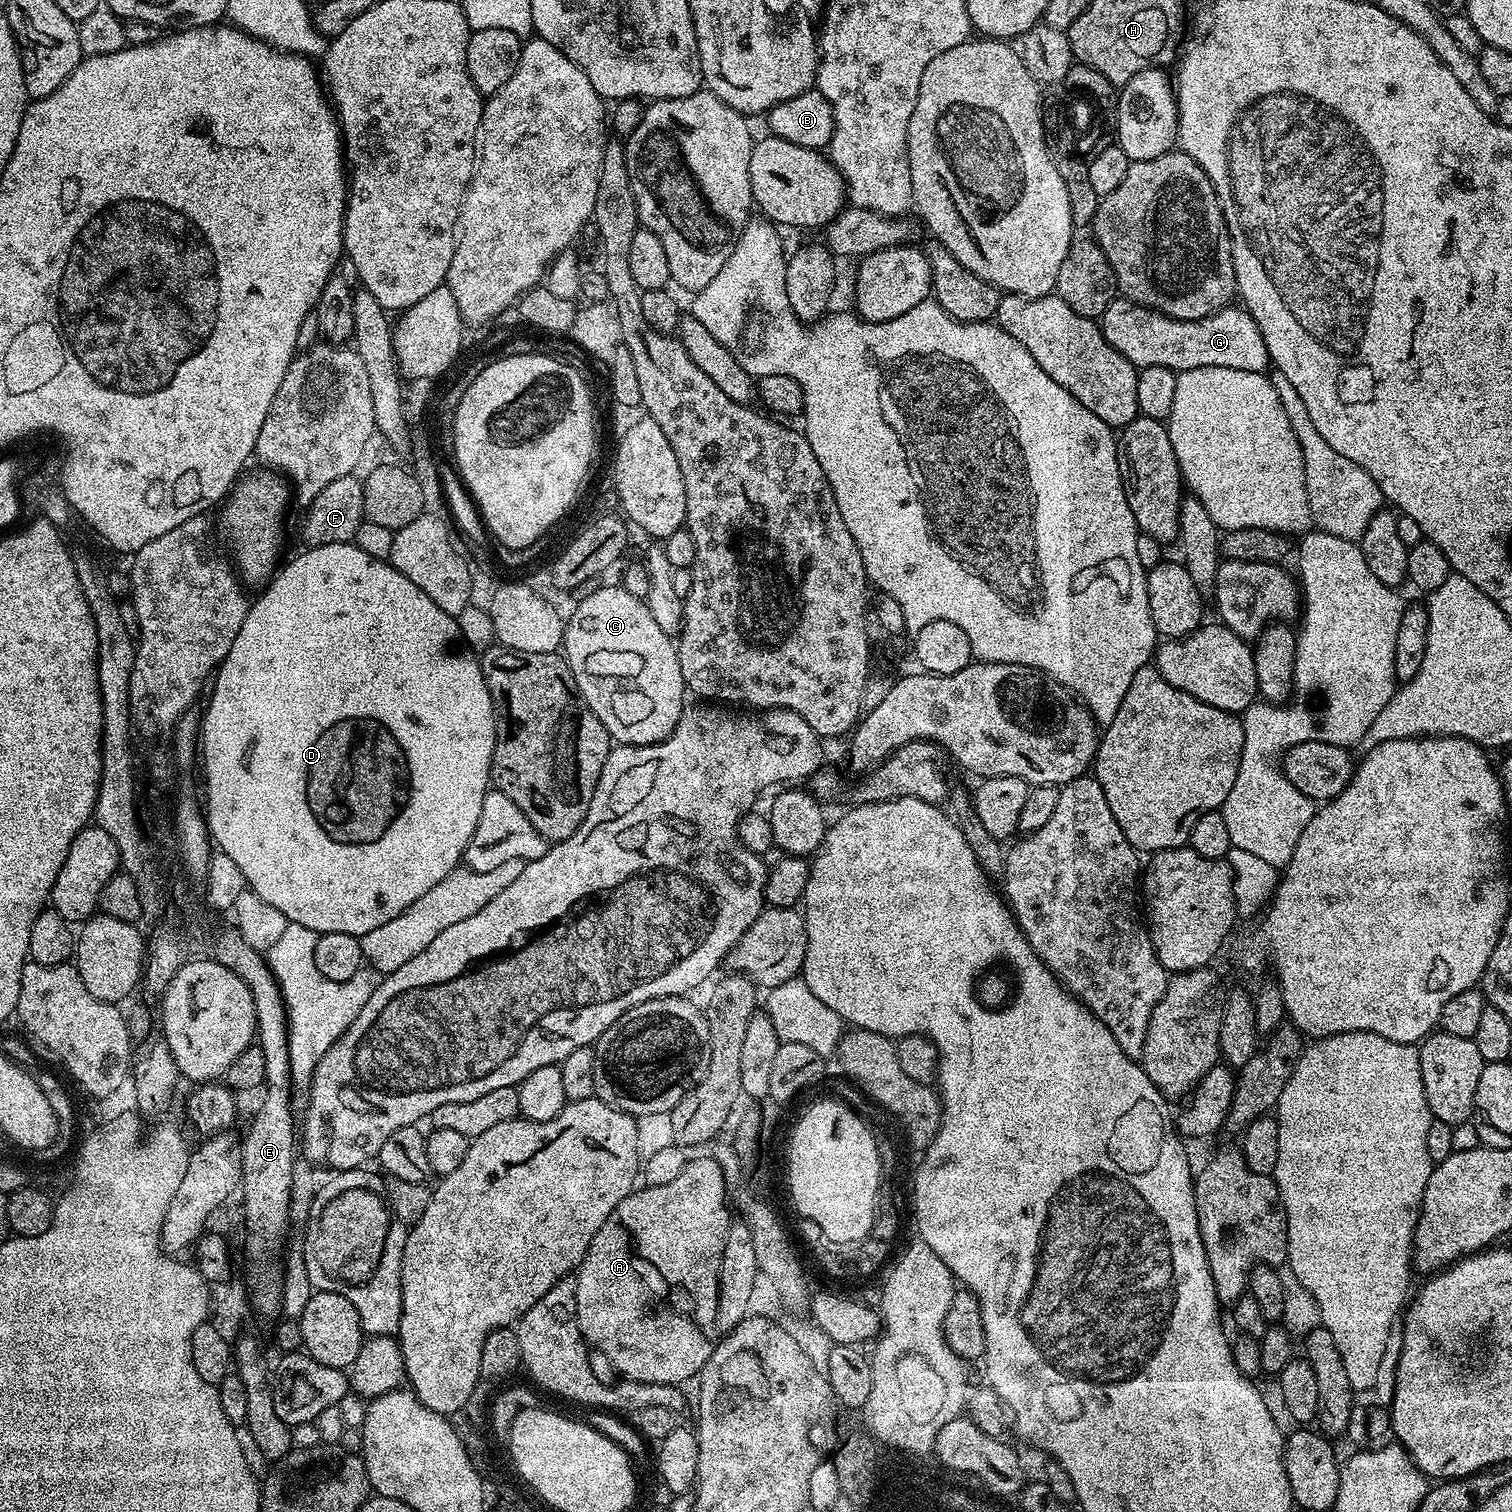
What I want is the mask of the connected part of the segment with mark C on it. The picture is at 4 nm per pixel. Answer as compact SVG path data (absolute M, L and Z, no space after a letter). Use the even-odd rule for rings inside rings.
M602 586L590 598L577 603L572 609L574 609L572 617L569 618L568 616L564 624L562 655L568 662L569 670L572 671L572 677L577 690L580 691L581 698L588 703L588 709L600 719L602 726L606 726L608 735L612 737L613 741L620 744L656 744L659 740L668 739L686 707L686 701L684 701L686 689L682 678L682 666L678 662L673 637L666 635L662 630L662 626L658 626L658 622L654 622L654 614L650 614L647 603L634 598L634 594L627 592L623 586L616 586L616 588Z

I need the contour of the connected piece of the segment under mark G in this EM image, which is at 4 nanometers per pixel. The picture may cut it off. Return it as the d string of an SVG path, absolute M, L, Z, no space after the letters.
M1113 298L1098 323L1106 342L1110 342L1110 346L1114 346L1114 350L1125 356L1137 370L1146 366L1166 366L1171 372L1178 373L1198 370L1202 366L1230 366L1234 370L1264 372L1270 364L1262 330L1258 330L1258 322L1254 322L1252 315L1242 306L1229 306L1201 320L1175 320L1153 308L1133 304L1131 300Z

